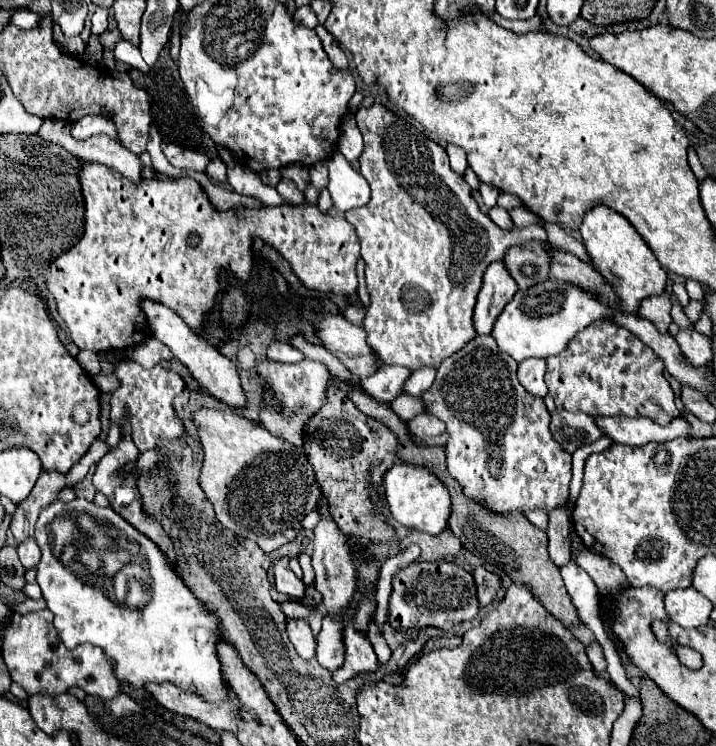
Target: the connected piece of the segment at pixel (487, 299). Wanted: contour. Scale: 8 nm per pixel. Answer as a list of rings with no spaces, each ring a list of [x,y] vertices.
[[[493,262],[485,272],[473,314],[475,330],[479,336],[491,332],[493,322],[497,320],[501,310],[511,302],[515,292],[517,292],[517,282],[509,274],[507,266],[503,262]]]

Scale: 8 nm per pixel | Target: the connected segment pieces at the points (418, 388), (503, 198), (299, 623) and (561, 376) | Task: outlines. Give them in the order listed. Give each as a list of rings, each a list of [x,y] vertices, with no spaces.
[[[421,368],[415,370],[403,384],[403,392],[411,394],[411,396],[419,396],[423,394],[435,380],[435,370],[433,368]]]
[[[499,192],[499,198],[497,198],[497,206],[505,208],[505,210],[511,210],[511,208],[517,208],[521,206],[519,198],[513,196],[513,194],[507,194],[507,192]]]
[[[295,618],[287,620],[287,636],[301,658],[309,660],[315,656],[317,642],[315,642],[315,636],[313,636],[307,620],[295,620]]]
[[[597,320],[575,334],[561,354],[547,358],[545,384],[557,408],[593,416],[647,416],[665,424],[679,416],[679,410],[663,372],[661,358],[635,334],[609,320]]]

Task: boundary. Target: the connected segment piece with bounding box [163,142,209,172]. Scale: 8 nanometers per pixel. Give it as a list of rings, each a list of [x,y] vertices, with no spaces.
[[[173,142],[165,144],[163,154],[167,156],[167,160],[173,166],[177,166],[177,168],[193,168],[193,170],[199,170],[199,172],[203,172],[207,162],[209,162],[209,158],[205,154],[189,150],[189,148],[183,148],[183,146],[173,144]]]

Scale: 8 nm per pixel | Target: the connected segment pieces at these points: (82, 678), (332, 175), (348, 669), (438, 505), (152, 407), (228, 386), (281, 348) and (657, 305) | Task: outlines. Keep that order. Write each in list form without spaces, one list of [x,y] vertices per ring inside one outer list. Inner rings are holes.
[[[49,610],[31,612],[21,618],[17,630],[9,630],[1,644],[3,660],[11,672],[11,680],[19,684],[29,696],[49,694],[57,696],[69,692],[71,688],[81,688],[83,692],[109,700],[119,692],[119,680],[113,676],[109,660],[97,646],[77,646],[77,650],[65,650],[63,642],[53,626],[53,614]]]
[[[333,152],[327,158],[329,168],[329,194],[339,212],[347,212],[351,208],[365,206],[369,202],[369,184],[367,180],[349,166],[343,154]]]
[[[351,622],[343,624],[343,646],[345,646],[345,660],[341,668],[337,668],[331,676],[335,682],[345,682],[347,678],[377,668],[375,650],[365,632],[355,630]]]
[[[397,462],[397,466],[393,466],[385,474],[383,488],[385,488],[385,500],[387,500],[391,516],[403,526],[411,530],[427,532],[431,536],[437,536],[447,528],[449,492],[445,492],[445,486],[441,486],[437,476],[429,474],[429,470],[421,470],[421,466]]]
[[[121,360],[113,364],[113,374],[119,378],[119,388],[111,392],[111,420],[119,426],[123,438],[125,418],[131,424],[131,438],[139,452],[153,450],[159,440],[177,440],[185,436],[185,424],[173,408],[173,400],[187,386],[179,374],[163,366],[143,368],[133,360]]]
[[[141,298],[139,300],[139,306],[141,306],[141,312],[145,314],[147,322],[149,322],[149,328],[153,332],[153,336],[157,340],[161,340],[171,352],[173,356],[183,362],[189,372],[193,374],[193,378],[201,384],[201,388],[205,388],[209,394],[213,394],[215,398],[231,404],[231,406],[245,406],[245,394],[241,390],[241,384],[239,384],[239,376],[237,376],[237,370],[235,370],[235,364],[225,358],[223,354],[217,352],[215,346],[211,346],[209,342],[205,342],[203,336],[195,334],[173,310],[169,310],[167,306],[163,304],[157,304],[153,300],[147,300],[147,298]]]
[[[273,342],[267,348],[267,358],[275,360],[275,362],[297,362],[305,356],[303,356],[303,352],[299,352],[295,346],[291,346],[287,342]]]
[[[663,292],[661,296],[649,296],[639,306],[639,314],[657,324],[659,330],[667,330],[667,326],[671,324],[669,310],[671,310],[671,300],[667,292]]]

